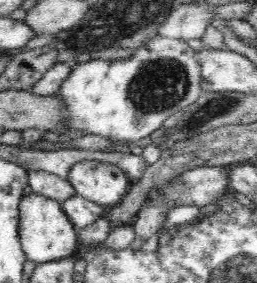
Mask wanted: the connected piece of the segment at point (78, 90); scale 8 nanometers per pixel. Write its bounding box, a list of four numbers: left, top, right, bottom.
[57,36,202,146]

